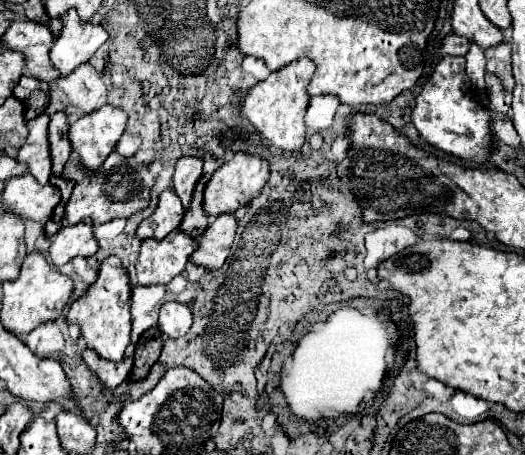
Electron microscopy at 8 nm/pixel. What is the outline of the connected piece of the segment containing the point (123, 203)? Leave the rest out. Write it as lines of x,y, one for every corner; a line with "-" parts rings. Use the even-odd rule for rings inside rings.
111,152
111,156
95,172
85,172
85,168
81,168
81,164
77,164
77,156
71,154
61,176
65,180
75,182
71,198
65,206
67,224
77,224
85,218
89,218
93,224
95,222
103,224
113,218
129,218
131,214
147,208
149,192
155,184
155,176
147,170
145,164
135,164
133,158
125,158
115,152

